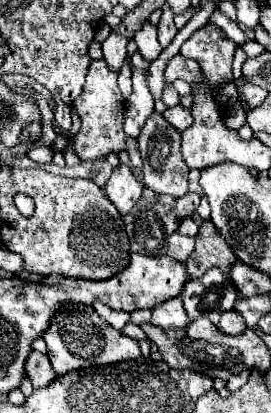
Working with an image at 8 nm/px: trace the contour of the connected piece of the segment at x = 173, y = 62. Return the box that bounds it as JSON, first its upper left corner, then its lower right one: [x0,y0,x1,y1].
[165,54,205,88]

